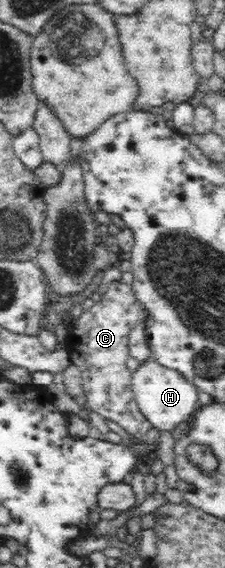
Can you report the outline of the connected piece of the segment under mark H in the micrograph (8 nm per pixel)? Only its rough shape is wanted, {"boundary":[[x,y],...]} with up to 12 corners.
{"boundary":[[152,357],[132,374],[158,431],[194,415],[199,389]]}

